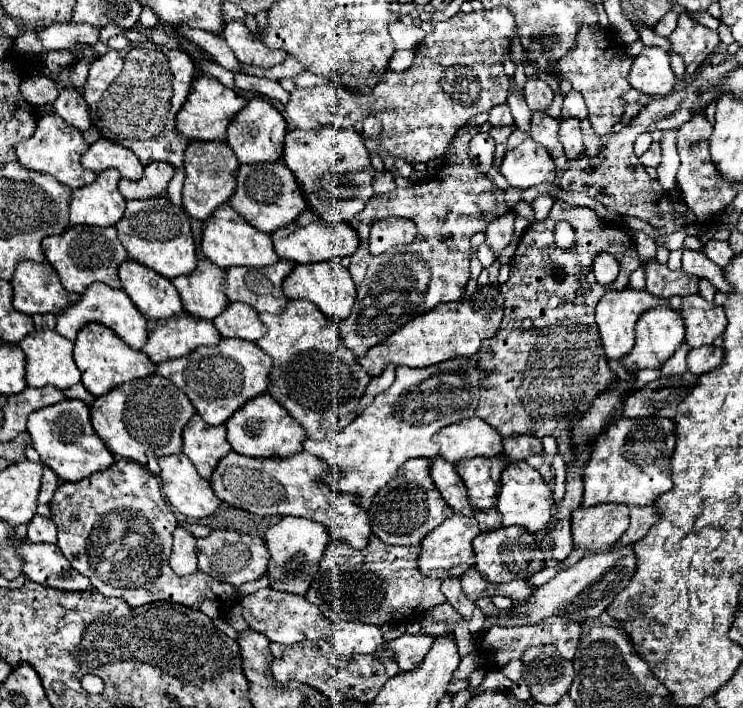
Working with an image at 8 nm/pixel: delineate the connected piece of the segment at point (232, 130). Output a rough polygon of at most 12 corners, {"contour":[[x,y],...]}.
{"contour":[[252,98],[228,126],[242,164],[282,160],[286,120]]}

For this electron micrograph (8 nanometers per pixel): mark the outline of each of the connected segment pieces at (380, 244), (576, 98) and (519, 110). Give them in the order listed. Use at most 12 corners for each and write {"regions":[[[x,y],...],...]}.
{"regions":[[[386,218],[372,224],[370,254],[412,244],[410,220]],[[572,90],[562,104],[564,118],[588,118],[582,94]],[[510,78],[508,106],[516,126],[530,130],[532,110]]]}

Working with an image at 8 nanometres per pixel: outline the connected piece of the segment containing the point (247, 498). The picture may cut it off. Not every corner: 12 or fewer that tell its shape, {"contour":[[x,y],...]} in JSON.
{"contour":[[226,454],[214,494],[256,516],[302,516],[362,550],[368,514],[330,466]]}

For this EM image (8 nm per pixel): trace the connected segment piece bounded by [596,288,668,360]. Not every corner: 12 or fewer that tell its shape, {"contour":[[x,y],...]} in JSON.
{"contour":[[612,290],[596,306],[604,354],[632,352],[642,312],[668,304],[646,290]]}

